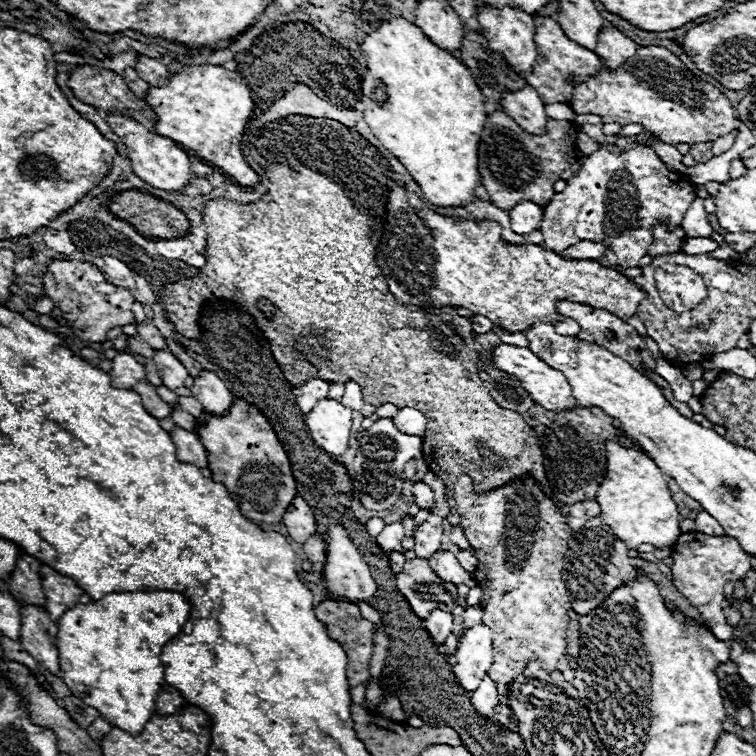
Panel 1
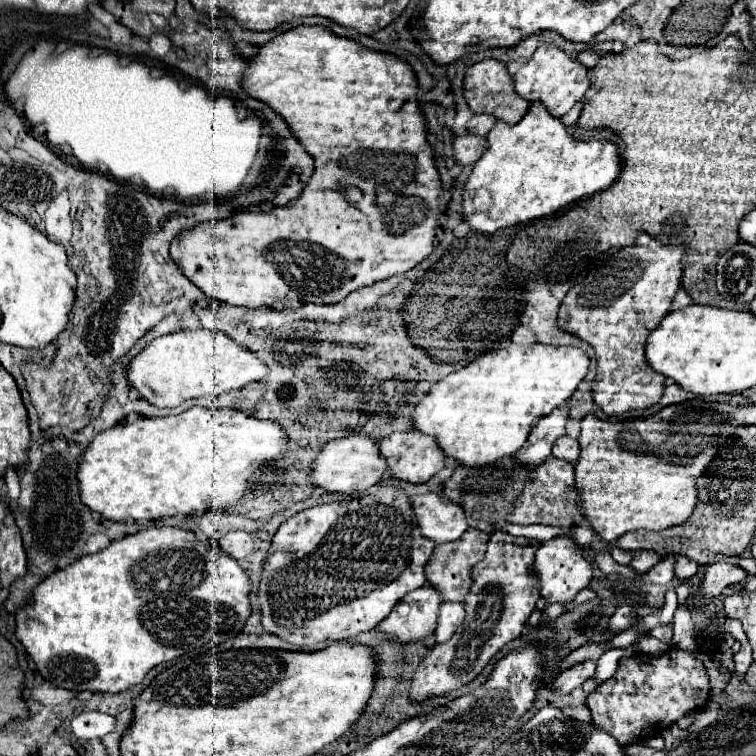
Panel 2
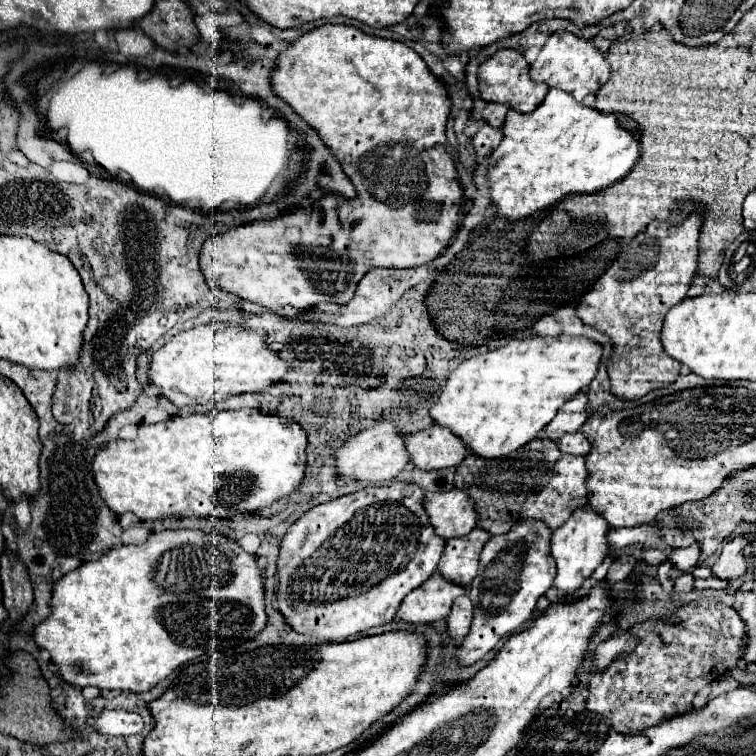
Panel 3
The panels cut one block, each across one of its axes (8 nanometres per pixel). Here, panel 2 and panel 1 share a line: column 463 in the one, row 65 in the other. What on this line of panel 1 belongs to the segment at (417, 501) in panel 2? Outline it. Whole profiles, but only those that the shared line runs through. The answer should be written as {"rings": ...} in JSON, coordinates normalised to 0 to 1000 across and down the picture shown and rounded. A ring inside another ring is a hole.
{"rings":[[[635,8],[632,11],[632,29],[635,29],[635,40],[640,45],[640,50],[646,53],[648,63],[653,69],[661,69],[664,77],[680,90],[685,93],[685,98],[690,98],[693,103],[701,101],[701,95],[706,93],[706,82],[712,77],[712,66],[706,61],[706,24],[698,21],[696,16],[685,13],[685,11],[648,11],[648,8]]]}

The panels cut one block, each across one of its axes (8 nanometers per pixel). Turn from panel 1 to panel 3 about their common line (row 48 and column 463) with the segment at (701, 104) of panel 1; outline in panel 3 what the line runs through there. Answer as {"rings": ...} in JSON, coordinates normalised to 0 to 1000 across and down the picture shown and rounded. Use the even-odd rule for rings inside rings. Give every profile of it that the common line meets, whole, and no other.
{"rings":[[[714,688],[683,690],[675,704],[651,709],[635,733],[635,754],[622,772],[619,788],[627,799],[622,839],[611,844],[601,865],[603,884],[624,881],[638,873],[664,841],[690,828],[706,810],[712,791],[730,775],[733,741],[728,735],[730,701]]]}

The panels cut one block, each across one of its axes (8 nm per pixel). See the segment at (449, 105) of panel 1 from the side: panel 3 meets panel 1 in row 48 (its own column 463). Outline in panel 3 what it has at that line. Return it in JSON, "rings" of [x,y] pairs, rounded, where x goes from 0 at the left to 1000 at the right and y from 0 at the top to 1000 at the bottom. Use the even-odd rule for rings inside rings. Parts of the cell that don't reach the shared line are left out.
{"rings":[[[733,444],[675,450],[667,460],[614,476],[582,513],[579,529],[569,540],[569,550],[574,561],[590,563],[601,577],[606,577],[624,601],[643,608],[664,606],[706,582],[712,571],[735,550],[738,540],[783,505],[794,484],[794,474],[796,460],[778,447]]]}

